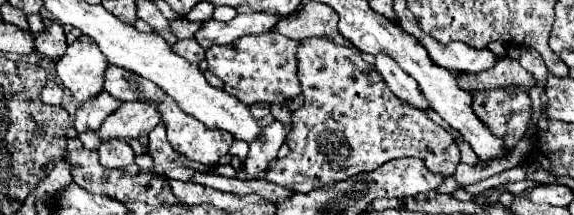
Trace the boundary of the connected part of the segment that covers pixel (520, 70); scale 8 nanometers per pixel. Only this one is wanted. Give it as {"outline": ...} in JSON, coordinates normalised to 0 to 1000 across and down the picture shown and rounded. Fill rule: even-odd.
{"outline":[[[873,270],[869,298],[859,316],[824,344],[821,372],[800,372],[800,409],[821,428],[821,409],[887,409],[887,400],[915,400],[925,409],[932,372],[922,353],[922,335],[890,270]]]}

